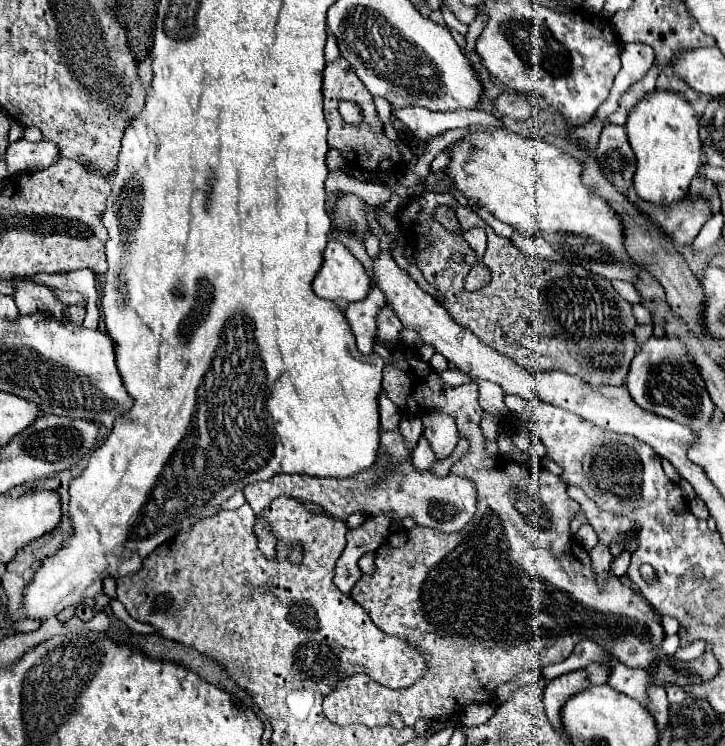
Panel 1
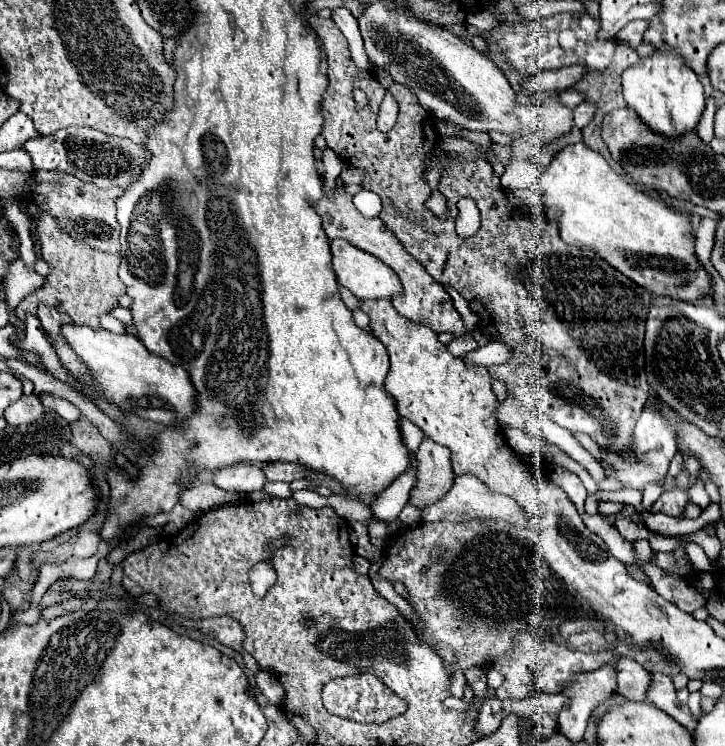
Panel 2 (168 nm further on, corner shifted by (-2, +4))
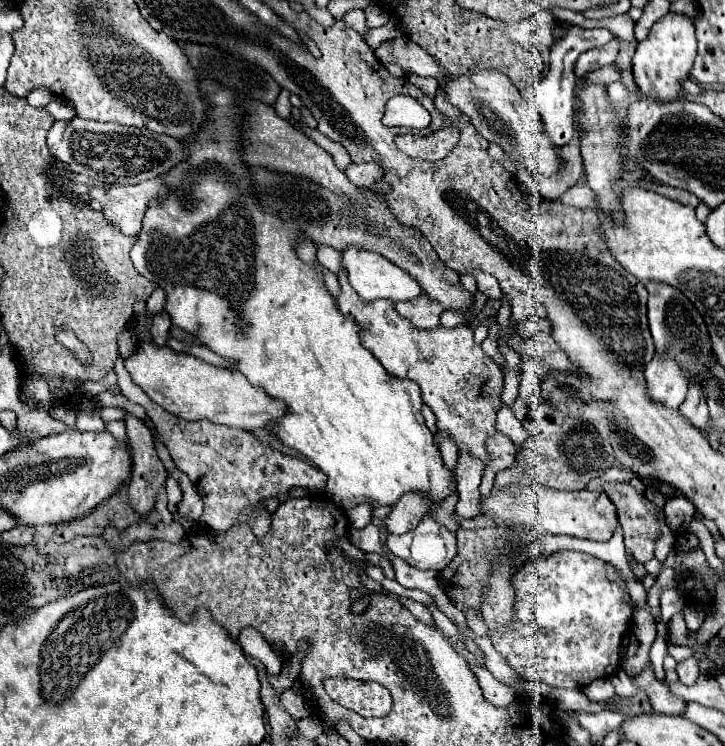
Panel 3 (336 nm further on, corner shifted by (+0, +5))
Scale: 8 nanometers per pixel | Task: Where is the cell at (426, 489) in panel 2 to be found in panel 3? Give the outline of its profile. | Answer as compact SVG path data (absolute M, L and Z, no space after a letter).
M406 493L402 499L392 507L390 515L384 519L384 525L388 533L400 535L406 531L412 531L420 519L430 511L430 501L426 497L420 497L418 493Z

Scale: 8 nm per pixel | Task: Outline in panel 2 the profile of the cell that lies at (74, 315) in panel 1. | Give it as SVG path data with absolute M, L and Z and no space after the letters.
M44 214L38 224L38 238L40 238L40 250L42 258L54 268L50 276L46 276L46 286L36 290L34 294L26 296L18 306L16 314L20 320L24 320L26 312L36 312L36 306L40 302L46 302L48 306L56 308L58 312L70 314L74 324L84 324L90 328L100 328L98 314L104 314L118 306L116 296L126 292L126 286L118 278L118 266L120 256L118 254L104 254L98 250L92 250L84 242L78 242L70 238L66 232L60 232L58 224L50 214Z

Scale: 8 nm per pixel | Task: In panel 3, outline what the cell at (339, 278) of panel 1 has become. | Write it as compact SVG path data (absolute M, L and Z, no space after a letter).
M350 247L342 253L342 265L348 271L348 279L350 285L354 287L354 291L364 299L364 301L374 301L374 299L390 299L390 301L406 301L406 299L414 299L418 297L418 293L424 293L424 289L420 287L420 283L408 275L404 269L400 269L398 265L388 263L388 259L368 251L368 249L360 249L360 247Z

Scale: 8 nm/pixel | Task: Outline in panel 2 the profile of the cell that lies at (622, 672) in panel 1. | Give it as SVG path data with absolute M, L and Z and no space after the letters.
M652 674L650 690L648 690L646 700L650 704L654 704L656 708L664 710L668 716L672 716L684 728L688 728L688 730L694 730L696 728L696 722L694 722L694 718L690 714L690 708L678 704L674 686L672 686L672 680L668 676L664 676L664 674Z

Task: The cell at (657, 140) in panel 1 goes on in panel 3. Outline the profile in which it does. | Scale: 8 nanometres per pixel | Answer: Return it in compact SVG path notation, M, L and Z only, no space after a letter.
M666 13L660 17L648 37L638 43L638 49L632 57L634 63L634 81L638 91L652 101L676 101L684 99L682 81L688 79L692 63L696 57L696 35L694 35L694 19L680 13Z

